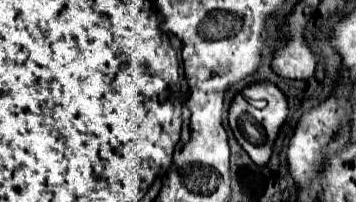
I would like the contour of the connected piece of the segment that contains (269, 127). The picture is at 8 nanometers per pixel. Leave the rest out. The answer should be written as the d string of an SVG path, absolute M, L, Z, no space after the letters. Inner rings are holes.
M255 83L247 89L243 89L243 93L239 93L233 103L231 103L231 109L229 109L229 125L233 129L233 135L237 137L239 145L247 151L247 155L259 165L259 167L265 167L271 159L271 153L273 153L273 145L275 145L275 139L287 119L287 109L289 109L289 103L287 103L287 97L273 85L273 83ZM247 91L255 91L253 95L255 97L261 97L269 103L269 109L253 109L249 103L247 103L247 97L243 93Z

